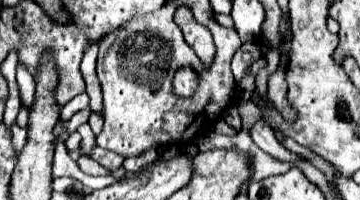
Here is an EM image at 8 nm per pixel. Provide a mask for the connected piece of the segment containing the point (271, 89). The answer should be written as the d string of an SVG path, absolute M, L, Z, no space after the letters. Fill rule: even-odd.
M277 68L268 80L267 96L283 117L290 121L296 119L296 111L287 100L287 82L285 68Z

